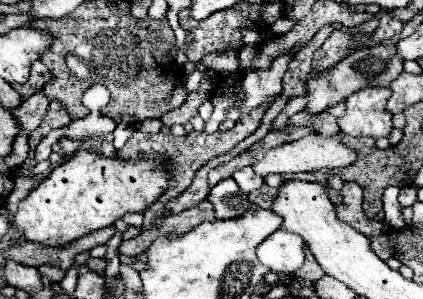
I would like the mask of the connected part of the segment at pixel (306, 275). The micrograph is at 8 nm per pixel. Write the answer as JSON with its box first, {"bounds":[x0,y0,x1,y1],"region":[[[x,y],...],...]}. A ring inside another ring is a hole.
{"bounds":[294,250,324,282],"region":[[[306,250],[306,262],[304,262],[304,266],[294,276],[296,278],[304,278],[304,280],[310,280],[310,282],[316,282],[316,280],[320,280],[324,276],[324,270],[320,268],[320,264],[312,256],[312,252]]]}

